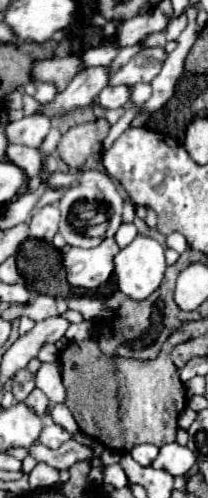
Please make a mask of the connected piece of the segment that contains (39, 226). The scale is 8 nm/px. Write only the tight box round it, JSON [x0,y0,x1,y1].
[30,204,60,242]

